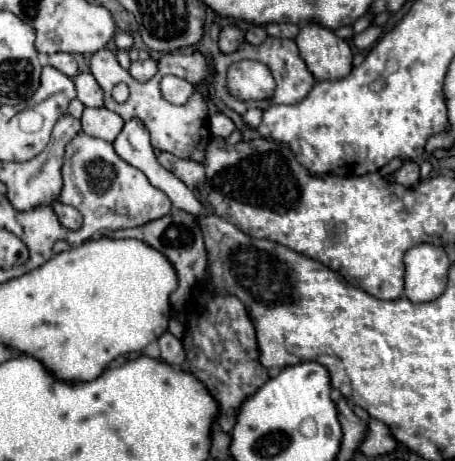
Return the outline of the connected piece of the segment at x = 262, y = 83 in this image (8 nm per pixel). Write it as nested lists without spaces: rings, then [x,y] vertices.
[[[237,61],[227,69],[227,91],[239,101],[269,99],[275,91],[275,79],[267,65],[259,61]]]

